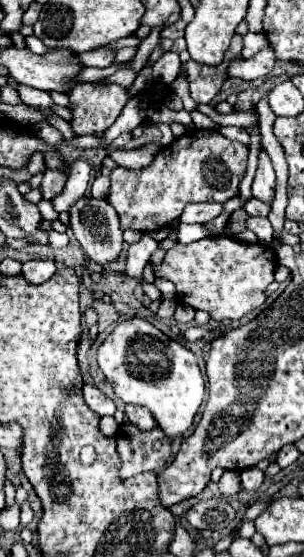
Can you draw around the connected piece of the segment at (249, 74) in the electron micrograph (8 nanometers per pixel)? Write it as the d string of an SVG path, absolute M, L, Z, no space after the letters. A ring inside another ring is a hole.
M267 41L265 47L251 59L243 61L241 57L235 61L235 65L231 65L229 69L229 77L239 77L239 79L245 79L245 81L255 81L255 79L261 79L265 77L273 65L275 65L277 57L275 57L275 47Z

